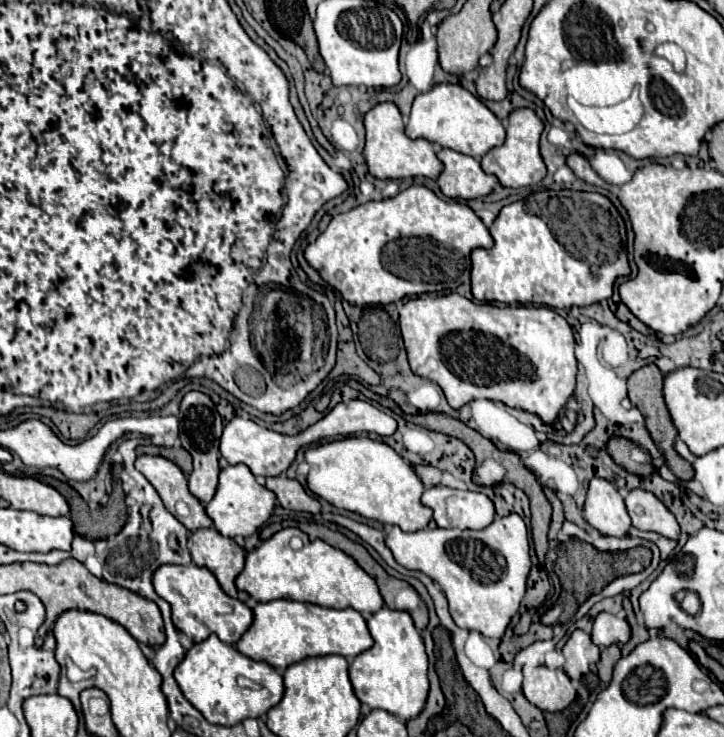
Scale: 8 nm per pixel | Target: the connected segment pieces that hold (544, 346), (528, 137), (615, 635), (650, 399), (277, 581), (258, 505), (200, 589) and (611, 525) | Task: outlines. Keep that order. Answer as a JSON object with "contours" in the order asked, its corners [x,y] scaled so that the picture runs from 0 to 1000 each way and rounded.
{"contours":[[[[622,398],[622,400],[608,400],[608,403],[575,403],[566,406],[564,411],[555,414],[552,419],[552,452],[555,452],[555,463],[561,468],[564,476],[564,490],[566,498],[575,509],[588,512],[599,520],[605,520],[622,547],[624,555],[635,555],[638,550],[655,544],[655,541],[677,541],[677,544],[693,544],[702,552],[710,555],[721,555],[729,560],[743,563],[751,574],[765,574],[771,560],[779,555],[779,550],[785,547],[785,541],[793,536],[796,528],[796,484],[793,484],[793,455],[790,455],[790,444],[782,438],[779,430],[773,430],[765,419],[760,417],[685,417],[685,414],[671,414],[671,411],[655,411],[633,398]]],[[[735,148],[707,151],[702,159],[696,197],[677,202],[666,213],[669,235],[685,237],[693,254],[727,254],[727,251],[746,248],[754,237],[754,224],[751,224],[746,205],[743,205],[743,191],[746,191],[749,175],[751,175],[751,167],[740,159],[740,153]]],[[[826,832],[820,840],[818,870],[834,881],[840,875],[862,875],[870,867],[870,848],[865,840],[845,832]]],[[[903,493],[884,498],[881,503],[876,503],[876,506],[867,512],[867,539],[870,539],[873,550],[881,552],[881,555],[887,558],[887,563],[892,566],[892,579],[895,579],[895,585],[898,585],[903,601],[906,601],[909,609],[914,612],[914,617],[917,617],[917,623],[920,623],[920,631],[931,639],[931,645],[934,645],[936,650],[956,650],[956,645],[959,645],[956,631],[953,631],[948,623],[942,623],[942,620],[934,615],[934,609],[931,609],[934,582],[931,582],[931,577],[928,577],[928,569],[925,569],[925,563],[923,563],[923,555],[920,555],[917,539],[914,539],[914,506],[912,506],[912,501],[909,501]]],[[[390,718],[348,745],[340,753],[334,777],[326,783],[326,796],[362,818],[403,813],[456,826],[486,824],[503,834],[530,824],[517,786],[486,756],[442,731],[425,731],[414,718]]],[[[334,628],[315,631],[304,639],[304,655],[296,677],[285,685],[285,696],[296,707],[296,718],[309,729],[343,729],[348,726],[378,693],[381,674],[373,664],[359,658],[345,636]]],[[[268,764],[221,767],[213,775],[210,794],[215,805],[235,818],[240,851],[268,872],[285,867],[290,859],[298,859],[309,872],[323,875],[348,845],[348,829],[343,826],[343,821],[312,807],[301,794],[298,783],[285,769],[273,769]]],[[[820,647],[812,658],[812,672],[807,680],[807,704],[831,726],[845,729],[862,729],[873,712],[854,664],[843,653],[829,647]]]]}

